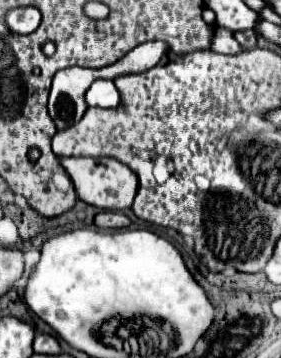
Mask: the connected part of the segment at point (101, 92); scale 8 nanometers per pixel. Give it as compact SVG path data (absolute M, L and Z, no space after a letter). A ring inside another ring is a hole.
M95 79L85 95L85 101L89 107L111 109L119 103L119 91L111 79Z

